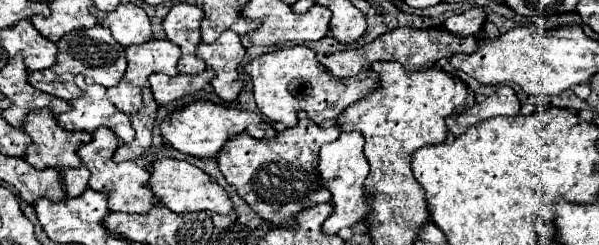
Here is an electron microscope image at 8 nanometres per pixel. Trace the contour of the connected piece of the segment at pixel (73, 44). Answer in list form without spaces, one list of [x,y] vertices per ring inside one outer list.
[[[96,24],[94,28],[82,28],[82,30],[74,30],[70,34],[66,34],[60,42],[58,42],[58,56],[56,56],[56,64],[46,68],[46,70],[38,70],[38,72],[30,72],[28,82],[40,90],[46,92],[50,96],[58,96],[62,100],[74,100],[78,96],[82,96],[82,90],[78,88],[78,84],[74,82],[74,76],[82,74],[86,84],[100,84],[104,88],[112,88],[116,86],[124,72],[126,72],[126,52],[124,46],[120,46],[108,28]]]

